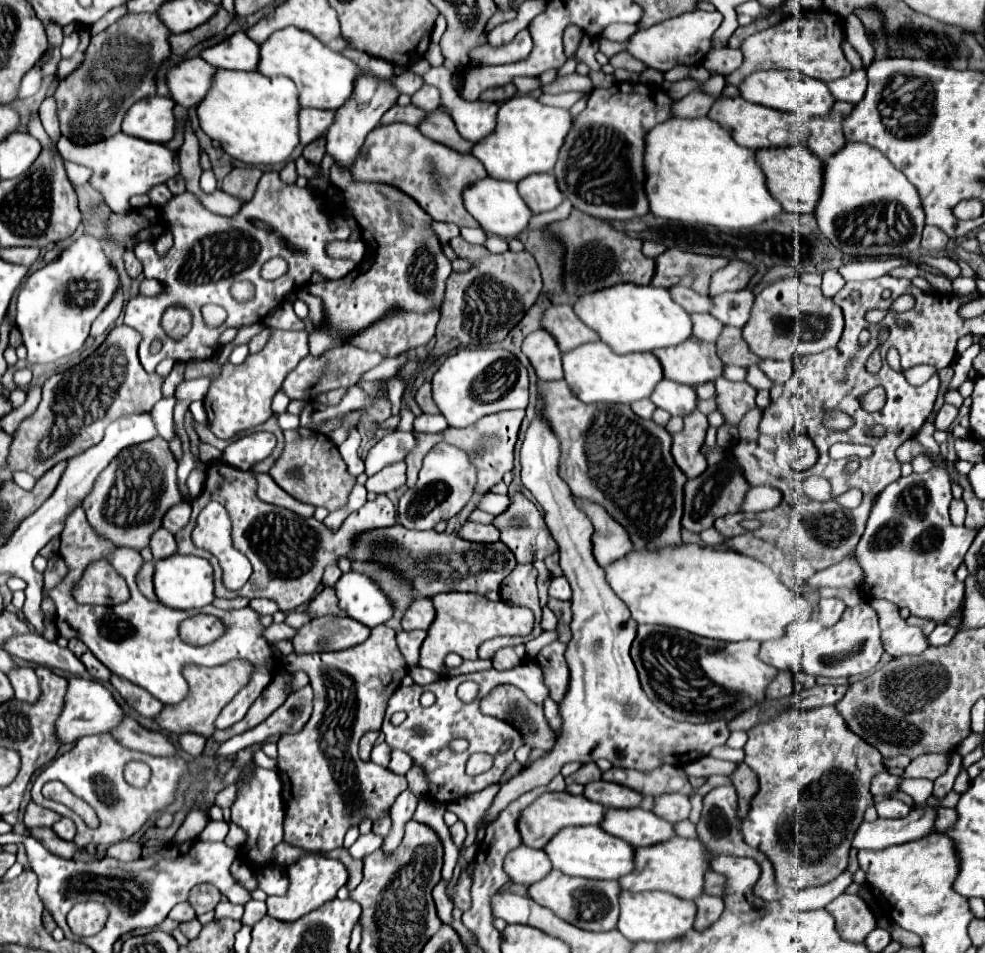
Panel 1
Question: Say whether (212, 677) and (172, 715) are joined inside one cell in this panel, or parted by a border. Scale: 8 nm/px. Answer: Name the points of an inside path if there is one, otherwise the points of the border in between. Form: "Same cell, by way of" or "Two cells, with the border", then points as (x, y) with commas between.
Same cell, by way of (185, 716)

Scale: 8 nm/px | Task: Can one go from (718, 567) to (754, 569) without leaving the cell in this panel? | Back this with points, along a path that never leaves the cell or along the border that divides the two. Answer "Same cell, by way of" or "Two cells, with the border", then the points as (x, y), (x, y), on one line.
Same cell, by way of (739, 570)

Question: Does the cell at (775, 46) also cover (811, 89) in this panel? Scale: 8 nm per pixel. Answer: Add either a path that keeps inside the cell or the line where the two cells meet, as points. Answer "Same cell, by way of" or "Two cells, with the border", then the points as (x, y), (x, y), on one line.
Two cells, with the border (739, 87), (747, 76), (761, 70), (774, 69), (794, 70), (805, 74), (809, 78), (816, 78), (827, 83)

